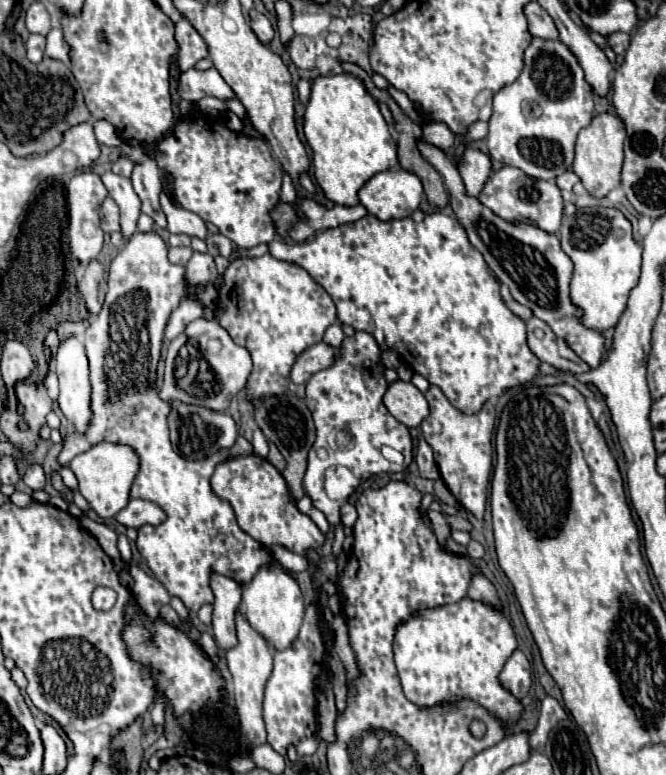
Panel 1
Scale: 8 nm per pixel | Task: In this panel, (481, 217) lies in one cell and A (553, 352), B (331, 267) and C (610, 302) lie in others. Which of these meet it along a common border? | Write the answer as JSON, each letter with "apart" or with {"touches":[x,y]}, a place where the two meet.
{"A":{"touches":[563,339]},"B":{"touches":[475,247]},"C":{"touches":[569,289]}}

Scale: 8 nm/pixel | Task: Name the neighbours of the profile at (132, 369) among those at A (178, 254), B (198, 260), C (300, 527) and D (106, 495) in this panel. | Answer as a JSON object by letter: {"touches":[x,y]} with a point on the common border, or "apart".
{"A":{"touches":[170,260]},"B":{"touches":[192,282]},"C":{"touches":[232,508]},"D":{"touches":[117,444]}}

